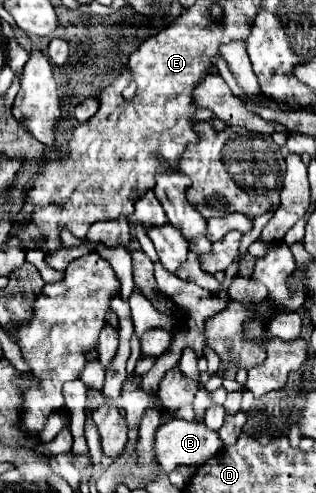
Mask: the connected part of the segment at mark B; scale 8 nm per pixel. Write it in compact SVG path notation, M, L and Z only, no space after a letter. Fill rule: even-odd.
M171 418L165 424L161 424L155 432L155 464L159 466L159 472L173 472L177 466L201 466L215 458L219 454L219 434L209 430L203 422L185 422L179 418Z

